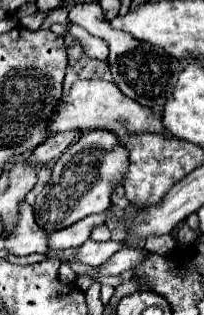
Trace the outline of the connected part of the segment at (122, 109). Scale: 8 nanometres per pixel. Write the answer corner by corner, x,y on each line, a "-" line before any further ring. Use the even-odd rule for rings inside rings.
77,81
69,95
61,101
55,117
51,119
49,131
59,133
59,131
69,131
69,129
105,129
115,133
117,137
129,135
129,133
161,133
165,137
173,137
167,129
165,123
161,121
161,115
155,115
151,109
145,109
143,105
137,105
137,101
129,101
117,85
109,81

